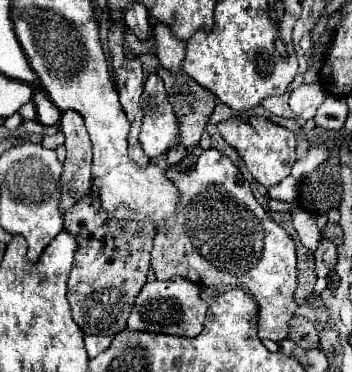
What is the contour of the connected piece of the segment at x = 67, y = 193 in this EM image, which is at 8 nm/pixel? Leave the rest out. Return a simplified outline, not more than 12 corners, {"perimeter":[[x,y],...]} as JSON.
{"perimeter":[[66,110],[60,128],[66,160],[60,210],[90,190],[92,146],[80,114]]}

